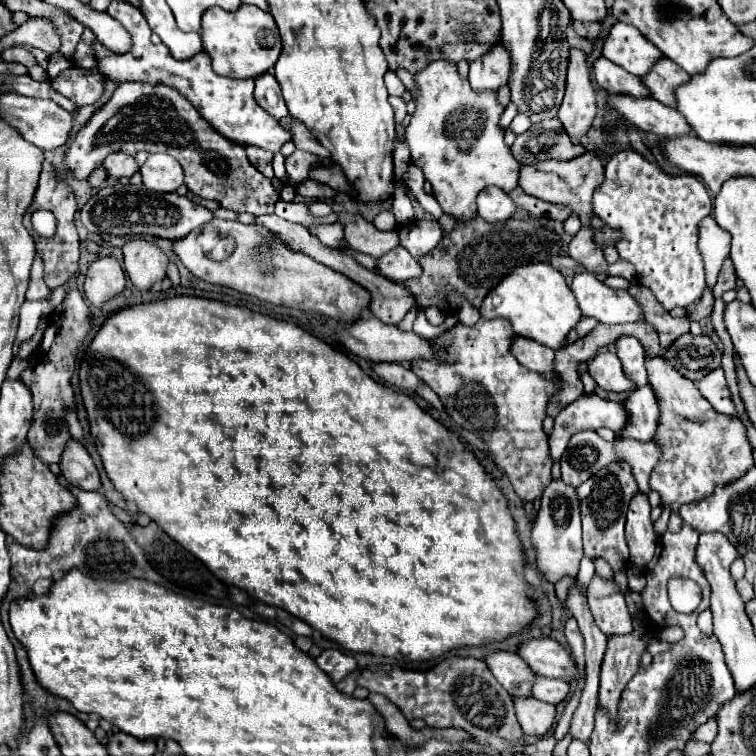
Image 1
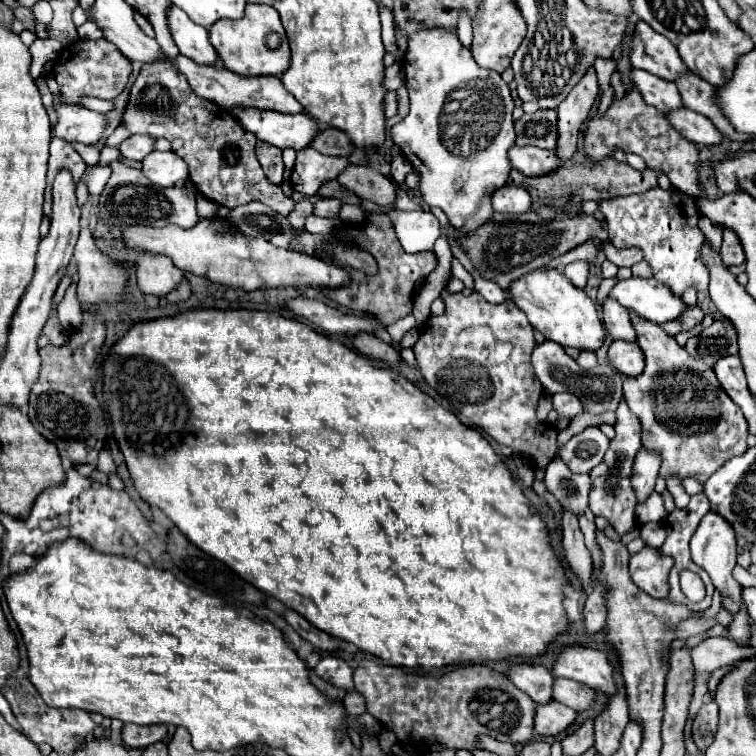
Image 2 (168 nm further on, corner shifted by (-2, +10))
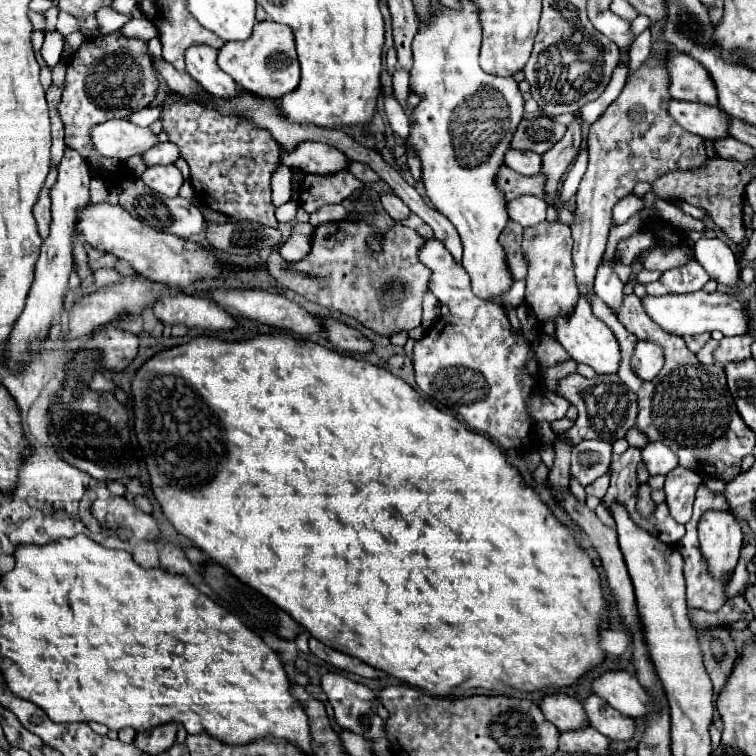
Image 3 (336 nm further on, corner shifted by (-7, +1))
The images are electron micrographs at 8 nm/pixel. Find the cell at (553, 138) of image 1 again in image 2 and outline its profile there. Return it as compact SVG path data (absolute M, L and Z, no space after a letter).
M539 109L533 115L523 115L515 121L517 145L535 145L553 151L557 147L557 113Z

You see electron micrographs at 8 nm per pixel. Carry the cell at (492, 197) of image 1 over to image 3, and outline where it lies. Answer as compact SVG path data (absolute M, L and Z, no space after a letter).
M520 196L508 204L510 220L526 226L536 226L538 222L546 220L546 202L534 196Z

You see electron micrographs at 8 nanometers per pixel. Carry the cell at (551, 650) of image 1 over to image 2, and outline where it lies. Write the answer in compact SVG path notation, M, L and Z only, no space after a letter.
M565 647L565 651L553 663L555 677L565 677L579 681L591 689L603 691L605 695L617 693L617 683L613 679L613 665L607 655L591 647Z

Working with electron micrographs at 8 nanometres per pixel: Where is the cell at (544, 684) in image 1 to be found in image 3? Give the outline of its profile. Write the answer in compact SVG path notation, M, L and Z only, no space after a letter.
M590 694L586 700L582 700L582 706L586 710L586 716L590 718L590 726L602 732L604 736L612 740L630 740L634 734L634 722L628 716L622 716L618 710L614 710L610 704L606 704L596 694Z

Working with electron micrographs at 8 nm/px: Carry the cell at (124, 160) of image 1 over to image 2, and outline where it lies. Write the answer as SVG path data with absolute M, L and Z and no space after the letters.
M131 135L127 141L123 141L119 145L121 157L141 161L145 155L149 155L155 149L155 141L157 139L151 135Z

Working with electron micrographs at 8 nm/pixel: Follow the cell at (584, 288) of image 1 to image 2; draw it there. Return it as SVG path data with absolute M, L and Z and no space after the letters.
M631 277L627 281L619 281L609 295L615 297L625 309L641 313L653 323L675 321L687 309L687 303L681 295L675 295L667 285L659 283L653 277Z

